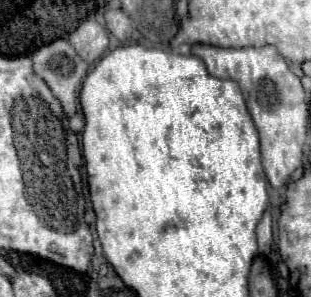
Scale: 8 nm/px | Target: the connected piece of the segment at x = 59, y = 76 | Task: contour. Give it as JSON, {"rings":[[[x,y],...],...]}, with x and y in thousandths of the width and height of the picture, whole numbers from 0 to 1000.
{"rings":[[[203,128],[119,162],[100,182],[100,202],[113,249],[164,283],[158,296],[170,323],[196,343],[209,391],[228,397],[248,370],[248,303],[280,249],[286,215],[267,209],[235,155]]]}

